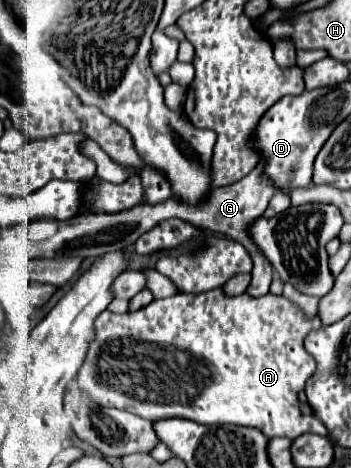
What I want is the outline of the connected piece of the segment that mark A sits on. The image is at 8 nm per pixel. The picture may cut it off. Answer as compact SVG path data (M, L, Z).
M213 289L207 293L177 293L165 299L153 299L147 307L141 307L139 311L133 313L111 313L111 311L103 311L99 315L99 319L95 321L97 327L97 337L89 347L87 359L83 363L83 367L79 369L79 377L77 377L77 385L97 403L103 407L117 407L117 409L125 409L131 411L143 419L149 421L157 421L157 419L167 419L167 417L183 417L183 419L191 419L195 423L201 425L225 425L225 423L233 423L233 425L243 425L243 427L255 427L259 429L265 437L287 437L287 439L295 439L303 433L317 433L317 435L325 435L327 437L327 429L323 427L323 423L319 423L319 419L315 419L315 415L303 415L299 411L299 391L305 389L307 379L315 373L315 357L311 357L305 351L305 337L311 331L317 331L323 327L321 319L317 315L307 317L293 301L289 301L283 295L263 295L263 297L251 297L247 293L243 295L225 295L221 289Z

